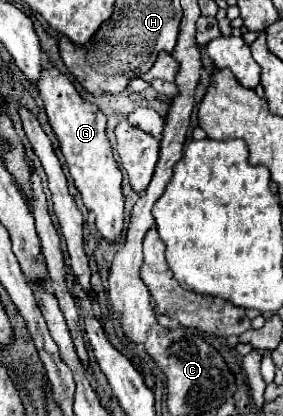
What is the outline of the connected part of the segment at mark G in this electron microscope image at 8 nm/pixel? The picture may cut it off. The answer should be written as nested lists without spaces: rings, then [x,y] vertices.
[[[52,64],[44,68],[40,80],[36,82],[40,98],[44,100],[44,108],[50,120],[52,130],[60,140],[60,150],[66,158],[70,176],[88,210],[96,214],[96,226],[100,234],[114,242],[124,224],[124,194],[122,194],[122,172],[116,166],[110,140],[106,136],[106,116],[98,110],[98,106],[86,102],[68,76],[58,72]]]

